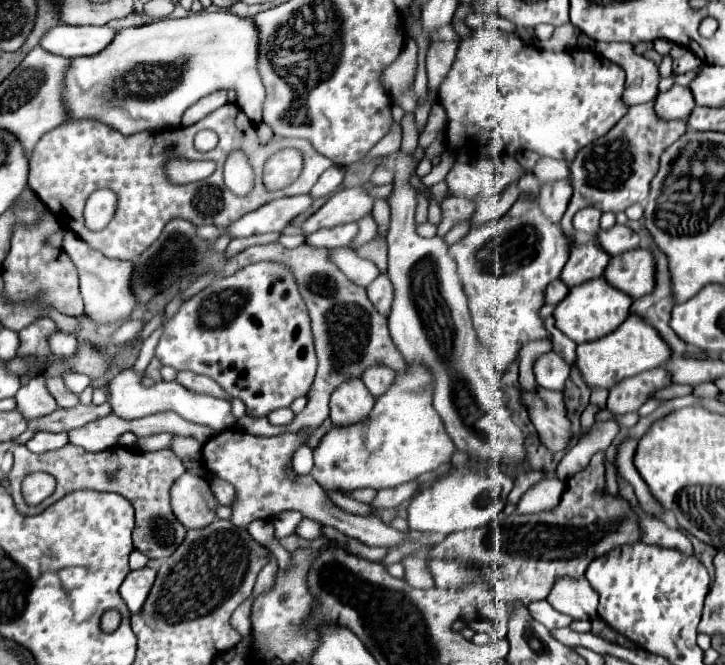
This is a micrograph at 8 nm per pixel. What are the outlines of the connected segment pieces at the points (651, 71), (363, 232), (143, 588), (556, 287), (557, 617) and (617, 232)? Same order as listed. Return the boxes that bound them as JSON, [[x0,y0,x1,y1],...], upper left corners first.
[[594,42,660,106],[350,214,378,248],[120,568,156,612],[546,280,568,304],[528,600,572,630],[598,224,640,256]]

